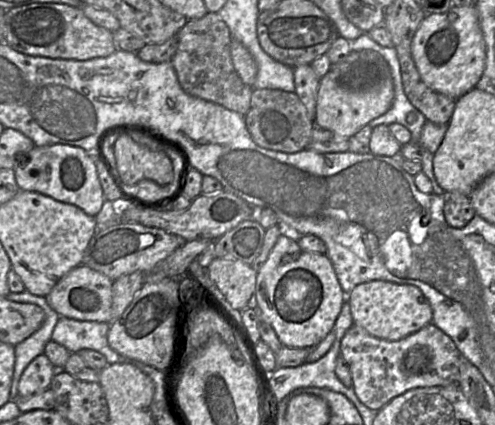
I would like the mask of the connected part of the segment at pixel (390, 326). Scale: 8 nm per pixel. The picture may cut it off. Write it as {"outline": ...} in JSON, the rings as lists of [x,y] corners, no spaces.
{"outline":[[[373,280],[358,284],[346,295],[353,325],[365,329],[370,335],[388,341],[400,340],[432,323],[432,309],[422,291],[408,284]]]}

